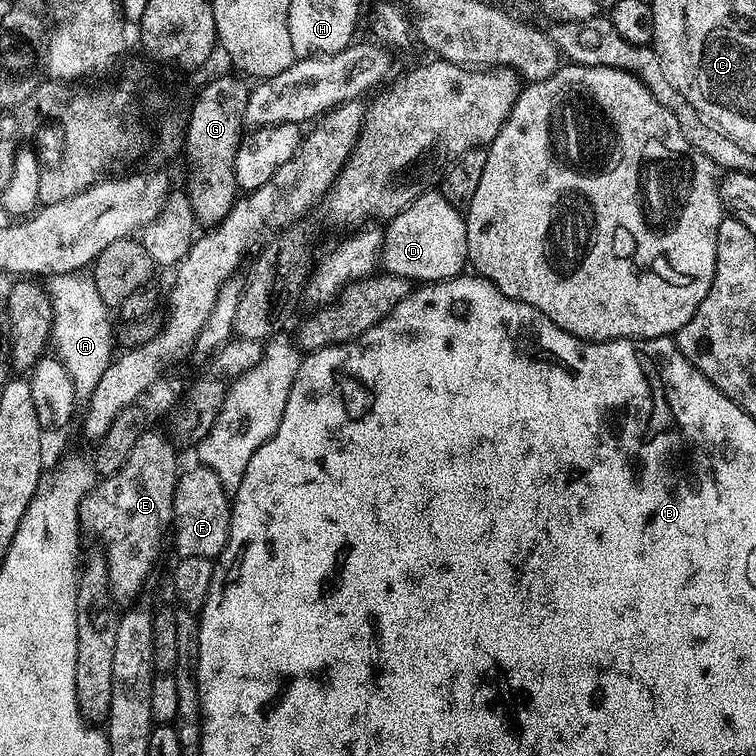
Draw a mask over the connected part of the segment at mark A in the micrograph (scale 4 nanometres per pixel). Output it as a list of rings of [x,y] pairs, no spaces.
[[[56,274],[51,277],[50,340],[56,349],[55,355],[66,366],[72,376],[77,397],[88,398],[98,386],[98,380],[114,359],[112,352],[112,324],[108,321],[109,305],[100,296],[96,282],[91,275]]]

